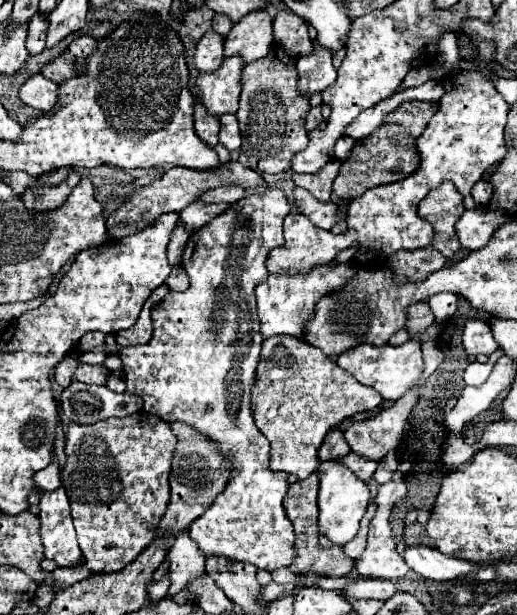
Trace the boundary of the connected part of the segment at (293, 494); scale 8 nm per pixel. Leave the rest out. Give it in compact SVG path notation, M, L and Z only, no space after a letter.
M318 471L312 473L304 481L292 483L284 497L284 511L286 511L288 519L292 521L294 533L296 533L296 557L294 557L294 563L290 565L290 571L294 571L294 573L318 571L318 575L326 575L326 577L346 577L354 569L354 559L346 557L342 547L330 543L324 535L318 533L316 493L318 493Z

